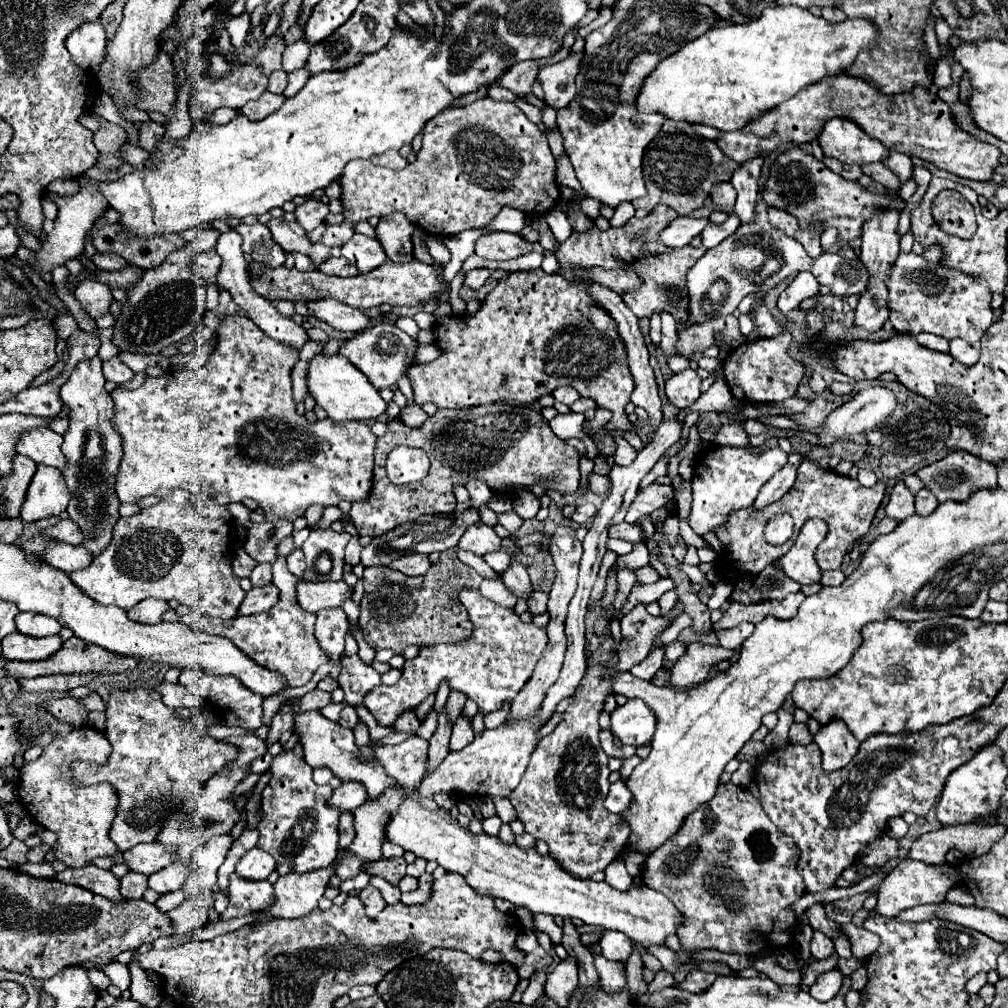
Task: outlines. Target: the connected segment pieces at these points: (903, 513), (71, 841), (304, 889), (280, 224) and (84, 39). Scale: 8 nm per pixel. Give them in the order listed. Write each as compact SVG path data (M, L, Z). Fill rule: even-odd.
M897 482L895 488L891 490L889 502L885 506L885 514L889 518L895 518L897 522L901 522L907 516L915 514L915 498L913 498L913 494L907 490L907 486L903 482Z
M47 712L41 714L41 724L47 724L51 732L57 734L57 740L43 750L43 754L21 766L21 782L19 782L19 802L27 810L31 818L35 818L47 830L61 834L55 846L57 858L63 860L71 868L87 866L97 856L113 856L117 846L109 838L109 828L117 808L117 794L109 782L93 784L93 786L73 786L69 784L69 764L75 760L89 762L107 762L111 744L103 732L93 728L71 728Z
M329 866L309 874L291 872L281 876L275 882L277 904L273 904L273 908L267 908L263 914L277 918L301 918L311 914L323 898L331 876L333 872L329 872Z
M271 220L267 226L273 232L273 240L277 240L277 244L281 244L287 252L295 250L301 254L309 254L309 250L313 248L313 242L309 242L307 232L297 222Z
M99 20L81 24L69 38L67 38L67 50L77 64L77 68L87 70L91 74L99 72L99 66L103 62L105 52L105 30Z

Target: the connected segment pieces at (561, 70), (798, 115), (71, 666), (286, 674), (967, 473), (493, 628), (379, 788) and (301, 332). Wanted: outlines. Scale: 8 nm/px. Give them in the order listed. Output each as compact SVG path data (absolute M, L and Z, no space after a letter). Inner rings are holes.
M569 54L563 62L543 66L539 80L545 90L545 102L553 108L565 108L575 98L575 76L579 70L581 54Z
M847 74L833 76L833 80L825 80L825 84L813 84L813 88L805 88L805 92L799 92L785 104L763 112L761 116L757 116L757 120L751 120L743 128L735 132L721 132L715 142L731 160L745 162L757 156L769 156L779 146L791 148L815 140L831 118L853 120L871 138L883 142L885 148L903 152L911 158L921 158L941 170L953 172L963 178L991 180L993 170L999 166L999 148L981 142L965 132L955 122L951 108L939 96L931 94L925 88L887 96L881 94L871 82Z
M69 638L59 652L49 656L49 660L37 660L37 662L11 662L3 660L7 674L11 678L35 678L35 676L47 676L47 674L117 674L133 670L139 662L131 656L117 656L115 652L109 652L95 644L85 644L81 638Z
M293 536L277 544L277 560L273 562L273 584L277 584L277 588L281 590L281 598L271 610L251 614L251 616L235 616L233 620L217 620L217 618L199 616L195 628L205 634L229 638L243 654L253 658L257 664L281 674L287 680L287 686L305 686L313 678L317 668L327 662L327 656L317 644L315 634L313 634L315 614L303 612L303 608L297 602L297 582L301 578L293 576L285 564L285 556L293 548L295 548Z
M953 450L943 460L921 468L917 472L917 476L923 480L925 488L931 490L941 504L947 500L965 502L965 500L969 500L969 496L973 492L977 492L981 488L997 488L997 468L991 466L989 462L977 458L969 452L961 452L961 450Z
M465 588L465 590L461 590L459 600L469 612L469 618L471 618L471 624L473 624L471 636L467 640L461 640L461 642L455 642L455 644L437 644L437 646L421 648L419 656L415 656L413 660L405 662L403 678L399 680L399 684L383 686L383 688L377 688L377 690L369 692L369 696L365 698L363 704L371 710L371 714L377 718L379 724L389 726L405 708L419 706L431 692L437 692L437 688L439 688L439 684L443 680L449 680L451 690L461 690L471 700L475 700L483 714L499 710L505 700L513 700L513 696L517 696L517 692L523 688L525 680L529 680L529 676L531 676L541 652L545 650L545 644L547 644L545 628L537 628L535 624L523 624L519 620L519 616L513 614L513 610L503 608L499 604L493 604L491 600L481 596L479 590Z
M303 712L303 714L297 714L297 724L295 724L293 730L299 732L299 736L301 736L299 740L301 740L303 748L305 748L305 760L313 768L327 766L343 782L357 780L357 782L365 784L369 798L375 798L381 792L385 792L385 788L389 788L389 778L385 776L385 770L381 768L381 764L377 764L377 760L361 760L357 756L357 746L355 746L351 728L343 728L341 724L327 720L319 712Z
M231 230L231 232L227 232L227 234L221 234L221 238L219 238L215 250L217 250L217 254L219 254L221 260L223 260L223 262L221 262L221 270L219 270L219 274L217 274L217 284L219 284L221 288L229 290L231 296L233 296L233 300L247 312L247 316L249 316L263 332L267 332L273 340L279 340L279 342L285 342L285 344L293 344L295 348L301 348L301 346L307 342L307 332L305 332L305 328L299 326L299 324L295 324L291 318L283 318L283 316L275 310L275 306L273 306L271 300L259 296L259 294L251 288L249 278L247 278L247 260L245 260L243 250L241 250L241 236L239 236L235 230Z

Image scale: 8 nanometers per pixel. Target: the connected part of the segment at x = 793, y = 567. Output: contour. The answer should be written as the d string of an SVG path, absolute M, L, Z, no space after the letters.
M809 520L791 550L777 560L779 568L799 584L815 584L821 580L821 568L815 560L815 550L825 538L825 522Z

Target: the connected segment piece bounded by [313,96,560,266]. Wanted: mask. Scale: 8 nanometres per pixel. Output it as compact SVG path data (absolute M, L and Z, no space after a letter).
M489 96L461 108L443 110L431 118L423 128L423 146L417 160L405 170L389 170L369 160L351 160L345 166L339 182L343 188L343 204L349 210L349 216L345 216L343 224L329 226L325 230L323 238L317 242L317 248L313 248L315 266L331 256L329 250L333 246L341 246L353 236L353 228L359 220L367 220L371 216L383 218L391 212L403 212L415 226L433 236L453 236L463 230L483 230L505 206L517 208L525 214L547 214L557 206L560 197L555 181L555 160L545 132L533 124L515 102L495 102Z

